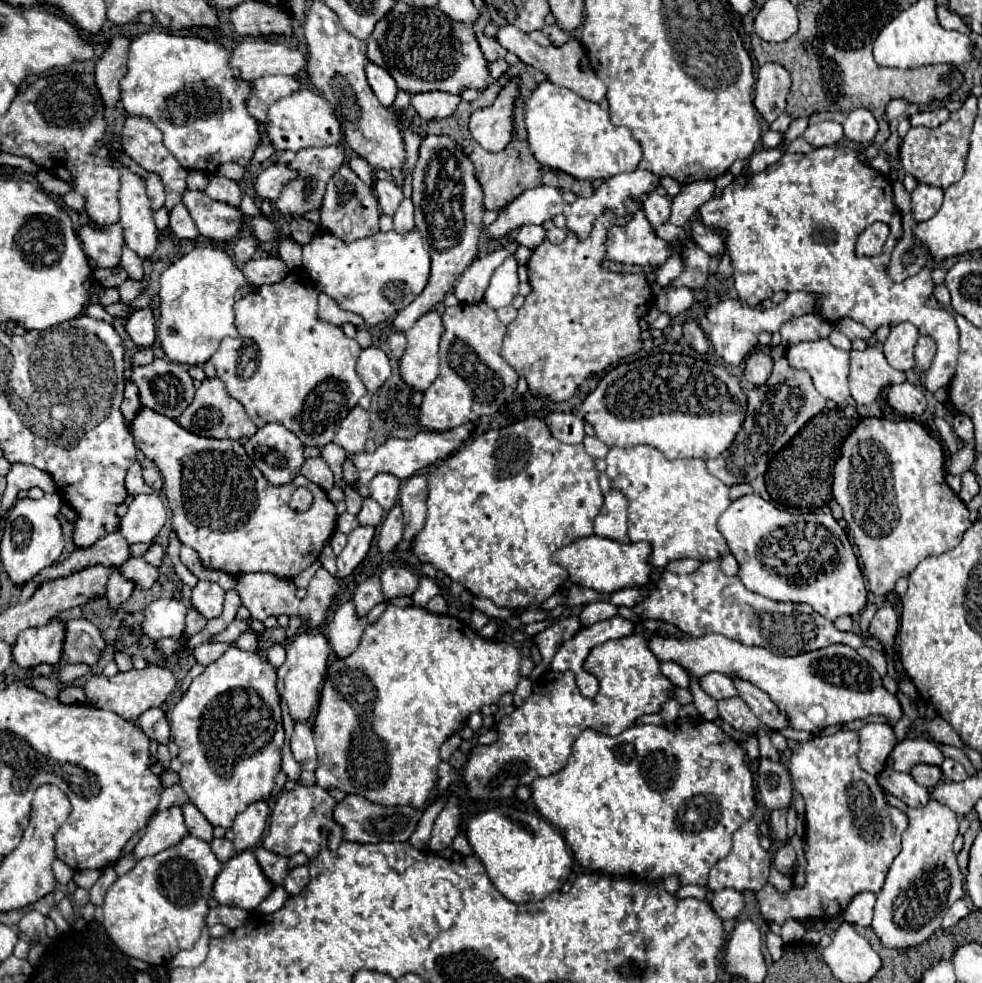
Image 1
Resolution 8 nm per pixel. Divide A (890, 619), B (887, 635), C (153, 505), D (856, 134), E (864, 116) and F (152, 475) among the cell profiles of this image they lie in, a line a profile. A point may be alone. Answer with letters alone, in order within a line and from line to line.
A B
C
D E
F

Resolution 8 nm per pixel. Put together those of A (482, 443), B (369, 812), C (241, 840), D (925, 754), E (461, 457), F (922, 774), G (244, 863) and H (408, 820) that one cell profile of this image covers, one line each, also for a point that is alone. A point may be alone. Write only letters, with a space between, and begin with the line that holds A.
A E
B H
C
D
F
G

